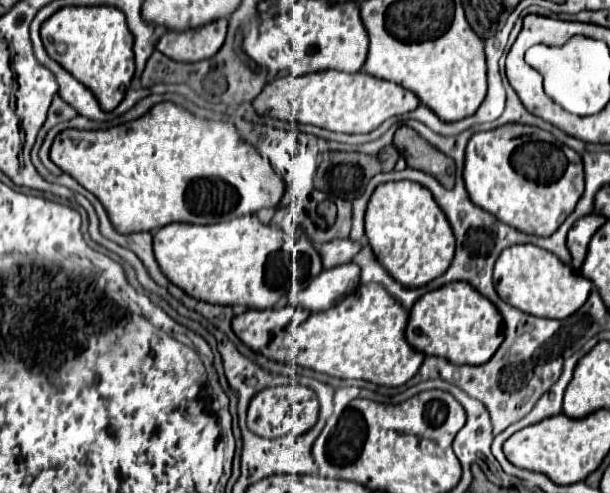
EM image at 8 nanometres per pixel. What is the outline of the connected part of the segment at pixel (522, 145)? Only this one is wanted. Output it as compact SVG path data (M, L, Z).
M519 123L471 135L465 149L463 181L477 207L517 231L539 237L549 237L571 215L585 185L579 153L559 141L545 141L541 129Z

